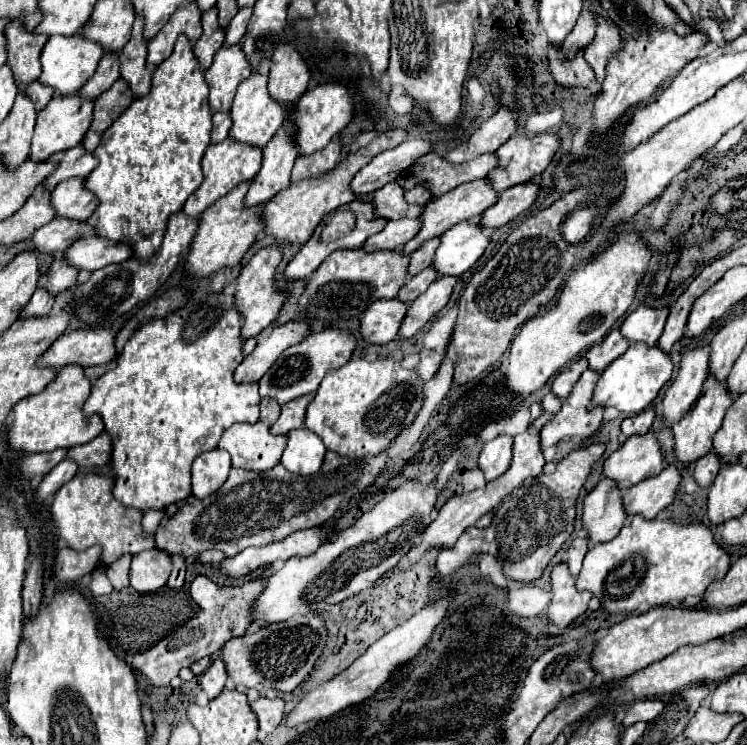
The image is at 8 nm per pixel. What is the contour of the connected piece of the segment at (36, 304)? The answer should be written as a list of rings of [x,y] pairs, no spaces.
[[[38,287],[36,293],[32,295],[30,303],[22,309],[20,319],[26,319],[26,317],[46,317],[46,315],[50,315],[52,305],[54,305],[54,297],[48,295],[46,289]]]

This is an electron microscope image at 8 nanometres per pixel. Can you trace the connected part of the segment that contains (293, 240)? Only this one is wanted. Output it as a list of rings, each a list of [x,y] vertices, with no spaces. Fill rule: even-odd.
[[[394,129],[388,133],[382,133],[378,137],[374,137],[370,141],[370,145],[358,149],[356,155],[348,157],[346,161],[342,161],[340,165],[336,165],[336,169],[332,169],[332,173],[320,177],[320,179],[312,179],[312,181],[302,181],[300,185],[290,185],[290,189],[284,189],[284,193],[278,193],[276,197],[272,197],[268,203],[264,203],[262,207],[262,221],[264,221],[264,231],[270,233],[274,239],[284,241],[288,245],[298,245],[302,247],[314,233],[314,229],[318,227],[318,223],[324,219],[324,215],[328,215],[330,211],[338,209],[344,203],[362,199],[362,201],[372,201],[372,193],[356,197],[350,191],[350,181],[352,177],[366,165],[372,161],[374,155],[392,149],[396,145],[400,145],[402,141],[408,139],[408,133],[402,129]]]

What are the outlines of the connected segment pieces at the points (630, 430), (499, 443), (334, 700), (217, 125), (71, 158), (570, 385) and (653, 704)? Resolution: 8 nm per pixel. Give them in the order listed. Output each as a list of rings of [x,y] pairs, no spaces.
[[[646,409],[644,413],[626,417],[626,419],[622,421],[622,435],[624,435],[624,437],[644,435],[644,433],[648,433],[652,421],[654,421],[654,409]]]
[[[498,435],[492,441],[484,443],[478,467],[482,469],[486,481],[492,481],[510,467],[510,461],[512,461],[512,437]]]
[[[440,599],[436,603],[430,603],[426,605],[420,613],[416,613],[414,617],[410,617],[404,625],[398,625],[396,629],[392,629],[390,633],[386,633],[380,641],[376,641],[362,657],[358,657],[346,671],[342,671],[340,675],[336,675],[334,679],[322,683],[320,687],[308,691],[300,701],[298,705],[286,715],[286,727],[298,727],[302,723],[308,723],[308,721],[318,721],[318,719],[326,719],[326,717],[332,717],[334,713],[346,709],[348,705],[352,703],[358,703],[366,697],[370,697],[388,677],[390,673],[400,665],[400,663],[406,663],[410,661],[422,647],[424,643],[430,639],[434,627],[442,621],[446,609],[448,609],[448,603],[450,599]]]
[[[222,113],[222,115],[212,115],[212,141],[210,143],[220,143],[224,141],[224,137],[228,137],[228,131],[230,131],[230,115],[228,113]]]
[[[80,145],[76,149],[68,149],[64,153],[54,153],[50,159],[50,163],[56,163],[56,169],[44,179],[44,189],[54,191],[54,187],[62,181],[68,181],[70,177],[80,177],[86,179],[86,175],[92,173],[92,169],[96,167],[96,157],[92,153],[84,153],[84,149],[80,149]]]
[[[584,357],[572,361],[570,365],[566,365],[552,381],[552,393],[556,393],[558,397],[568,397],[576,385],[576,381],[580,379],[582,371],[588,369],[588,361]]]
[[[656,699],[656,701],[636,701],[626,711],[626,715],[622,719],[622,725],[624,727],[630,727],[630,725],[634,725],[638,721],[650,723],[650,721],[654,721],[662,713],[662,709],[664,709],[664,703],[660,699]]]

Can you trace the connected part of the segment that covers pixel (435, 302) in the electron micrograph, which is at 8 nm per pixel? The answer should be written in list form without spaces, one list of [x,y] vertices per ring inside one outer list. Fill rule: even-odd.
[[[438,277],[426,293],[422,293],[416,301],[412,301],[408,305],[406,317],[400,325],[398,335],[400,337],[414,337],[428,321],[432,321],[436,317],[438,311],[442,311],[452,295],[452,289],[456,285],[456,277]]]

